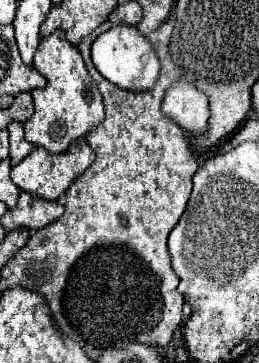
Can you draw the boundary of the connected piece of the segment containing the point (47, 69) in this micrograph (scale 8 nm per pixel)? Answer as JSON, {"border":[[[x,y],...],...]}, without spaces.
{"border":[[[56,30],[40,42],[34,56],[34,68],[46,78],[48,84],[46,88],[32,92],[34,116],[24,124],[24,138],[46,152],[62,154],[62,150],[68,150],[74,140],[86,136],[92,128],[104,122],[102,94],[88,74],[78,48],[66,40],[62,30]]]}

